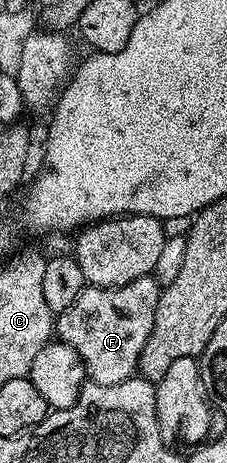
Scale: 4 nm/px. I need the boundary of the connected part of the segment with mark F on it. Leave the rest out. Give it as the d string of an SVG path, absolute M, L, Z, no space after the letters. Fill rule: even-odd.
M154 275L142 276L133 282L129 282L125 286L117 286L116 288L92 288L90 286L83 289L81 294L77 294L77 300L64 312L58 313L53 320L53 332L62 343L73 346L73 350L77 350L77 354L83 359L83 365L87 371L87 380L92 384L100 384L101 386L113 386L131 379L136 375L139 367L139 359L141 358L141 350L145 350L145 342L149 342L149 334L153 330L153 318L157 314L157 302L159 301L159 293L161 285Z

